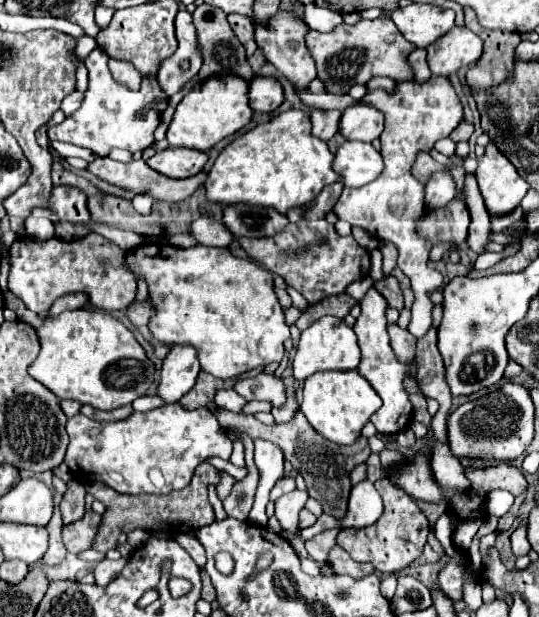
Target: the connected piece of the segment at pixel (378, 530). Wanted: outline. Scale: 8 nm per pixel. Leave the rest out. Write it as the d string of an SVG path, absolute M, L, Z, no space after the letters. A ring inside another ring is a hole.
M387 478L377 480L375 488L381 494L383 504L385 504L383 516L367 528L341 530L341 534L337 536L337 544L345 548L353 560L371 562L377 572L393 574L397 570L407 568L411 562L415 562L421 556L423 546L427 544L427 536L429 536L429 520L421 512L421 508L415 504L415 500L411 500L411 496L407 496L403 490L395 488Z

